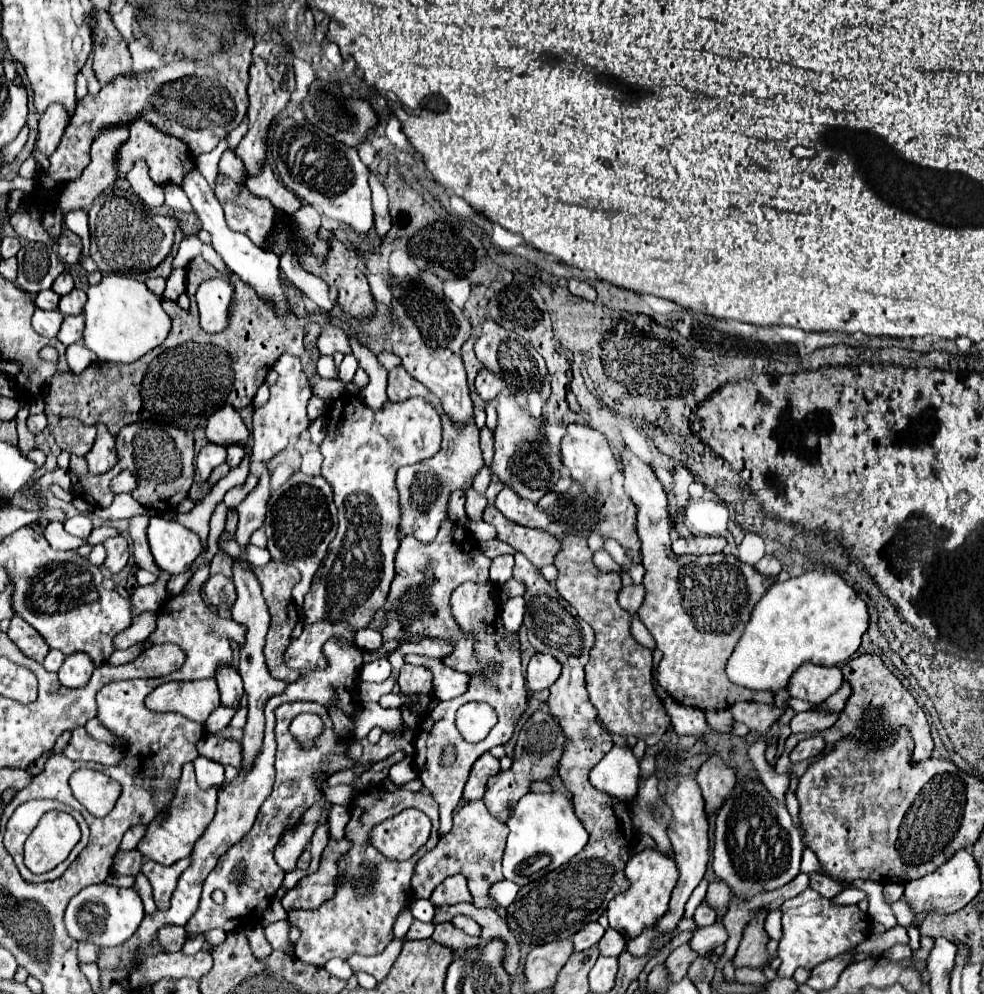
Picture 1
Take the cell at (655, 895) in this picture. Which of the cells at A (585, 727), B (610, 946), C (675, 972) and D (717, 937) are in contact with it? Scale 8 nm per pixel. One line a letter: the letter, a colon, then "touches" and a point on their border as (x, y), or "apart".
A: touches (626, 883)
B: touches (619, 932)
C: apart
D: apart

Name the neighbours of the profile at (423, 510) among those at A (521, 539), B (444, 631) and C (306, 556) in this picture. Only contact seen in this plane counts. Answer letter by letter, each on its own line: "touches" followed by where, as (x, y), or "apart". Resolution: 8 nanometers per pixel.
A: apart
B: touches (426, 542)
C: apart

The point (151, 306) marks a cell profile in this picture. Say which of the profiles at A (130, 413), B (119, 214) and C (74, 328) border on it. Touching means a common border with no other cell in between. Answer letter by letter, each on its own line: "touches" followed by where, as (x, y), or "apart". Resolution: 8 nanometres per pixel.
A: touches (152, 348)
B: touches (116, 271)
C: touches (84, 327)

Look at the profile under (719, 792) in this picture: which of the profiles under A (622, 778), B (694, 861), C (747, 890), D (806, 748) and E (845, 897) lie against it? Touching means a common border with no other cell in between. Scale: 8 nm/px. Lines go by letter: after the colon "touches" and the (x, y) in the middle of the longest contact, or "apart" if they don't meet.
A: apart
B: touches (702, 797)
C: touches (725, 797)
D: apart
E: apart

